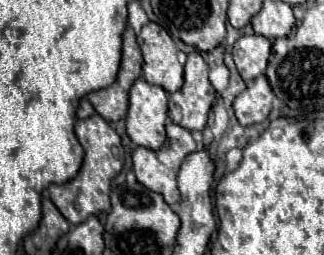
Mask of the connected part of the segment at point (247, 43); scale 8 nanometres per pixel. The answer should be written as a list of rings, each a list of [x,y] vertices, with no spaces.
[[[250,35],[240,37],[234,43],[234,63],[238,67],[238,73],[246,83],[256,79],[266,71],[266,63],[270,57],[272,43],[264,39],[262,35]]]

